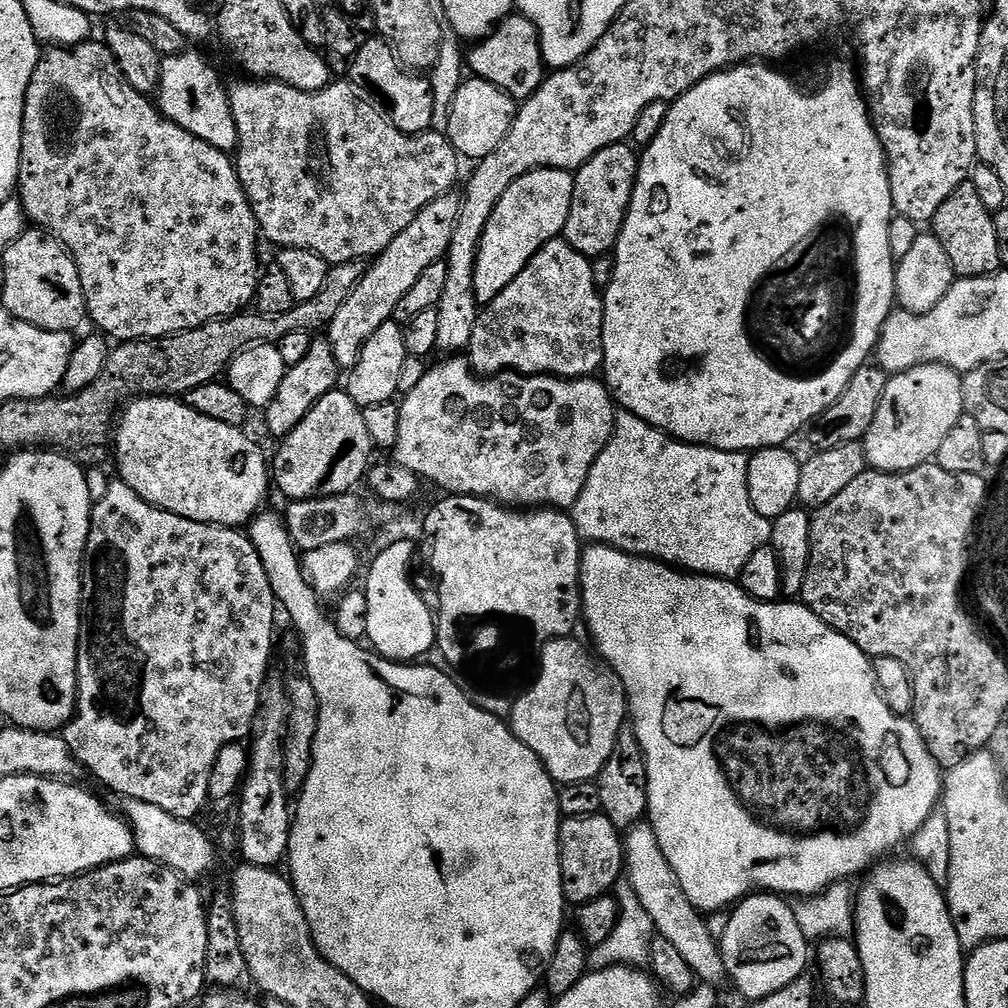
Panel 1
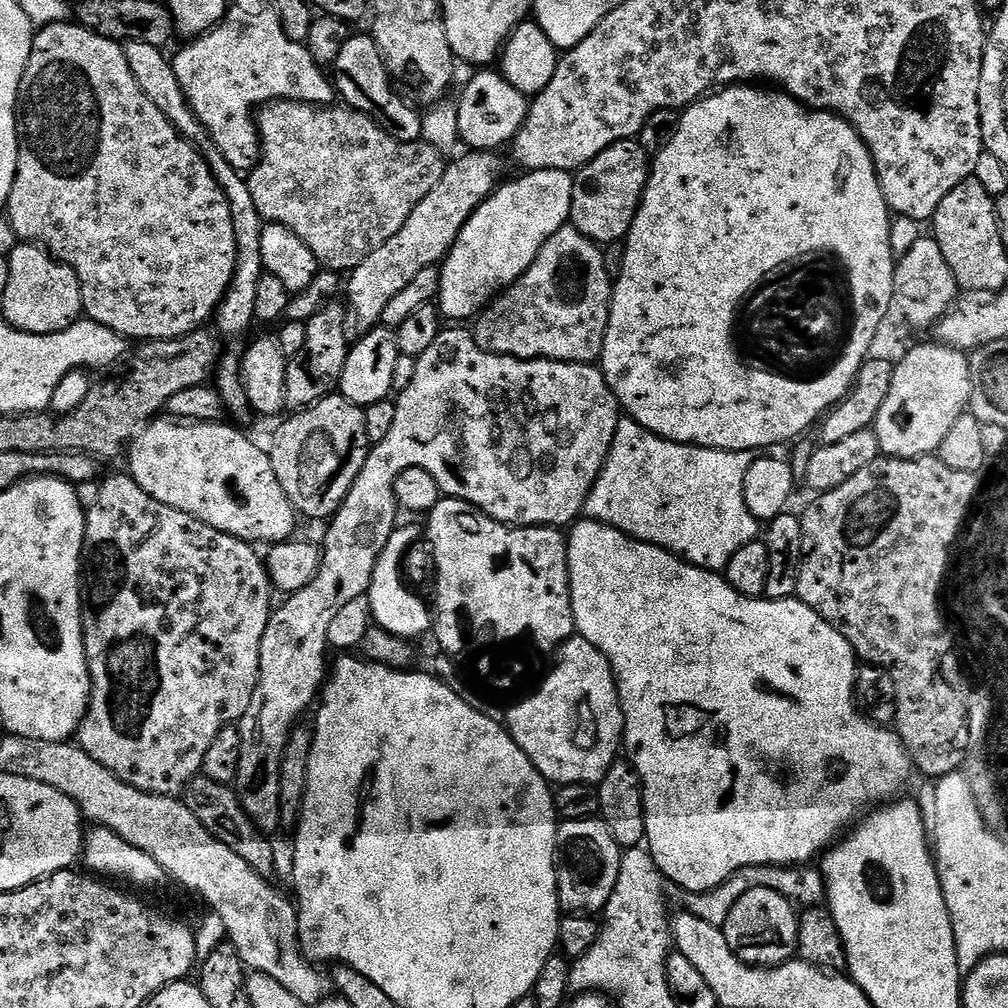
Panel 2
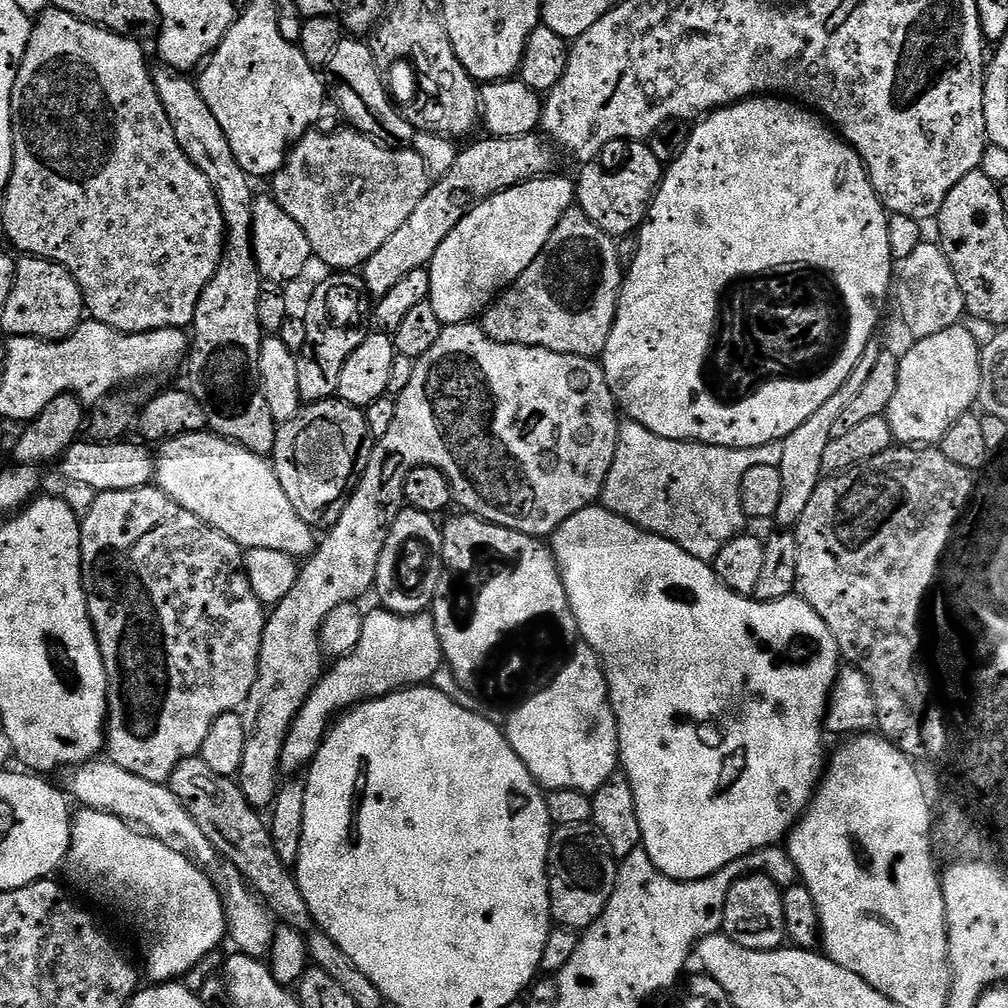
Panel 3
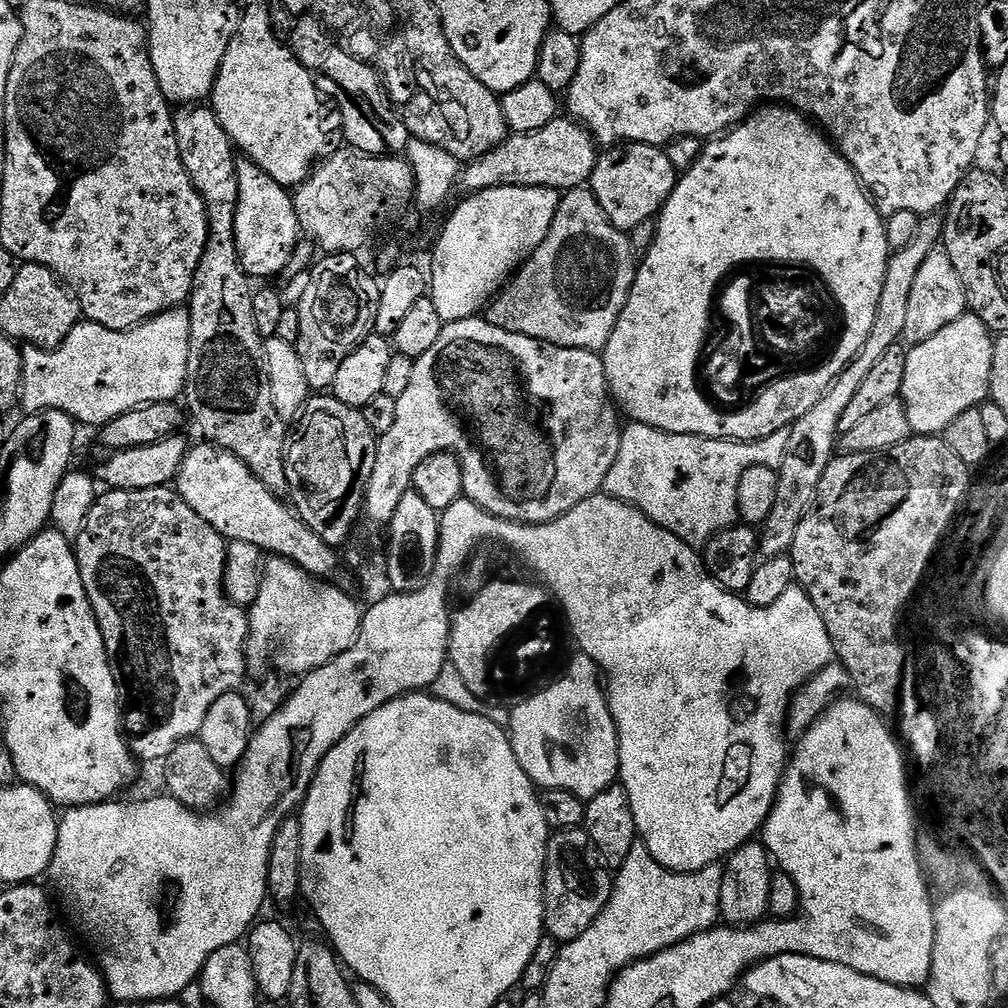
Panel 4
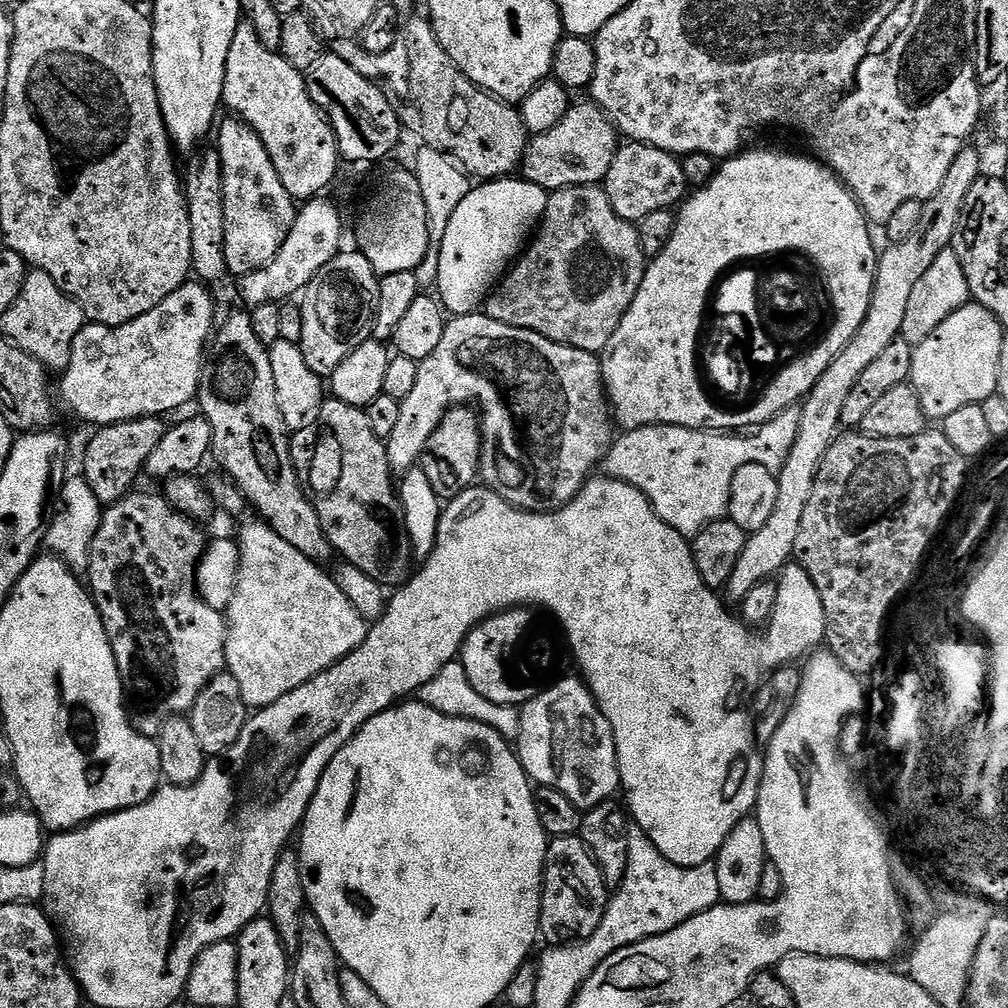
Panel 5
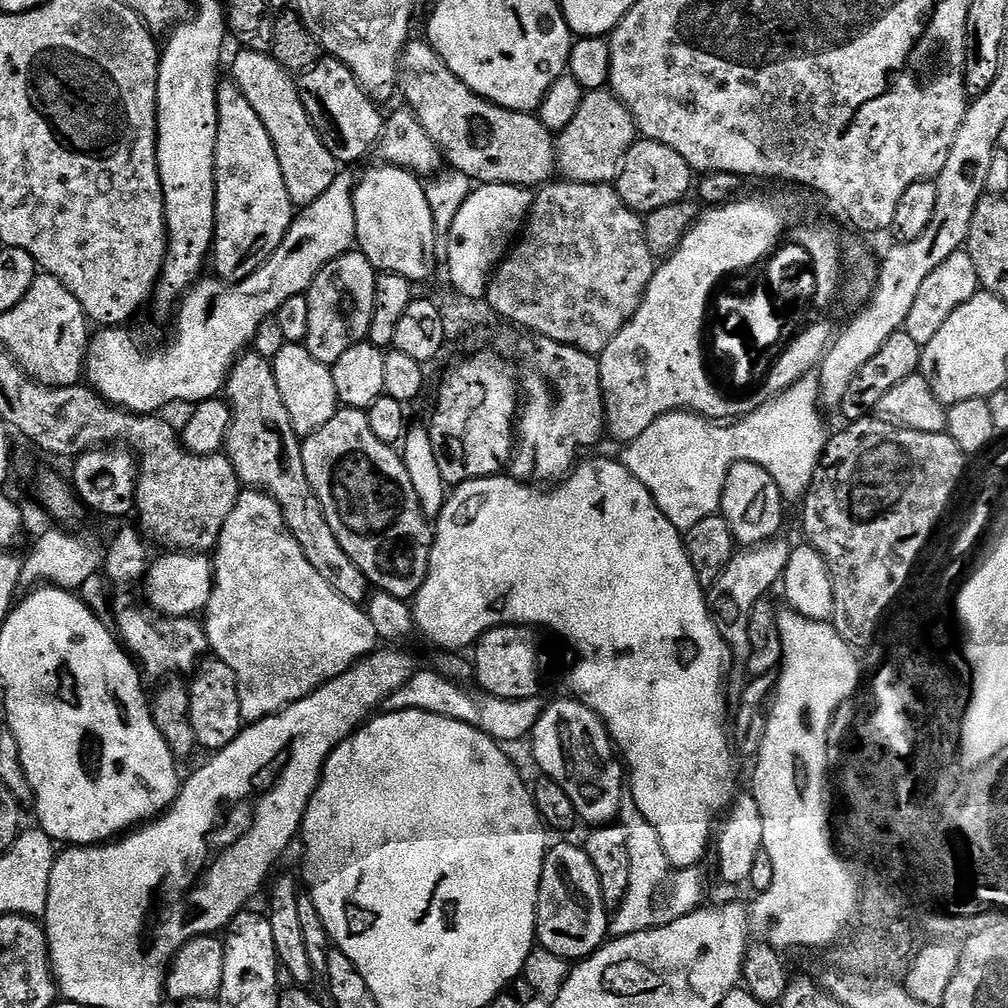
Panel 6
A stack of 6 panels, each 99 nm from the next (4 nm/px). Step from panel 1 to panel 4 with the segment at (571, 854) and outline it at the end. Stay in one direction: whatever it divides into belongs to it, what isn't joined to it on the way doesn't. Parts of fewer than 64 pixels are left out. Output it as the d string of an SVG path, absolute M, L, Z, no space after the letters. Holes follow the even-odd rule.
M583 827L557 831L549 839L548 860L544 864L544 931L561 945L582 938L582 934L590 930L612 893L613 877L609 869L595 868L590 861L584 860L593 852L592 840Z

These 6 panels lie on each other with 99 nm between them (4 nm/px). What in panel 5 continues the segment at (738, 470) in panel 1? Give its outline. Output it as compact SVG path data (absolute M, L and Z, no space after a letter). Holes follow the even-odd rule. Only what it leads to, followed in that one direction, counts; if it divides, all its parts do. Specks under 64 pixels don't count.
M789 410L778 414L769 424L747 434L729 434L724 430L705 430L703 428L683 428L682 426L666 426L655 424L645 428L633 428L625 431L624 436L617 435L612 441L602 465L602 472L609 480L621 480L634 486L654 506L658 518L666 522L678 534L686 538L697 536L710 522L723 520L728 516L730 502L730 486L734 482L734 474L747 464L766 466L770 471L779 474L790 448L798 434L799 411Z

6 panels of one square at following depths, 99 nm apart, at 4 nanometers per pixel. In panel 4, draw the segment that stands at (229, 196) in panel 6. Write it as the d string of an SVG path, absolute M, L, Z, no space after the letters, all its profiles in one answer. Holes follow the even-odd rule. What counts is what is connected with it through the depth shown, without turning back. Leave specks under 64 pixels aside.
M240 158L236 161L238 170L238 214L234 214L234 238L238 242L238 258L244 273L250 278L256 276L276 276L288 272L288 264L302 242L302 229L298 222L296 207L292 201L293 193L283 188L266 170L262 170L253 160Z

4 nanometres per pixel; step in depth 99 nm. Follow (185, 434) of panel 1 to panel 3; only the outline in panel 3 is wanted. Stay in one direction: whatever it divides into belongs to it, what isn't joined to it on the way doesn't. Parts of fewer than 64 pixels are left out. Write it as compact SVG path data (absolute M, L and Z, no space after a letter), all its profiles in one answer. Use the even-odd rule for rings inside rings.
M211 430L175 436L172 440L163 441L159 448L155 487L161 488L167 496L174 498L174 502L178 502L178 506L190 510L190 514L194 514L214 530L226 534L226 538L230 538L242 550L282 550L282 554L297 558L307 558L315 552L317 533L309 524L302 522L302 518L298 518L298 510L294 510L290 498L286 498L286 490L282 490L282 482L278 482L276 469L265 457L254 454Z

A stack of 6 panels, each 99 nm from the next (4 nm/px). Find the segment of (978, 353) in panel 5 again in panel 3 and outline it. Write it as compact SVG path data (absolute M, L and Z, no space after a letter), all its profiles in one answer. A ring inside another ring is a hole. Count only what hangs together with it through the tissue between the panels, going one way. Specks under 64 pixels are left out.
M957 326L955 328L947 328L941 330L938 334L930 334L930 338L922 338L915 341L911 346L912 349L908 353L900 356L900 369L898 370L898 390L894 390L894 399L891 400L887 410L888 421L890 422L890 430L892 431L893 441L899 442L904 446L936 446L939 445L942 434L946 434L946 430L950 430L950 425L958 418L962 418L962 414L973 411L974 405L980 398L980 350L981 341L976 341L976 336L970 329L965 326Z

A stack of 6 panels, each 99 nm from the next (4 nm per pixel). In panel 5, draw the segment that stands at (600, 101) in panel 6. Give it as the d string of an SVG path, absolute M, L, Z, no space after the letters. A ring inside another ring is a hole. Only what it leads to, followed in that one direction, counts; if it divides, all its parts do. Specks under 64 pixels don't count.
M595 102L587 103L573 103L558 126L529 139L522 165L523 179L542 186L551 194L563 188L599 185L606 178L618 147L616 125Z

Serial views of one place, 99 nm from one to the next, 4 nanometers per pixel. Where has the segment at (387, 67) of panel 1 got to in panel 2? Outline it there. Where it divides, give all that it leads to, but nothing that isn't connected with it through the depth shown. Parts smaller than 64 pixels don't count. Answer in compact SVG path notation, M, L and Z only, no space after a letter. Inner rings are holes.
M353 34L342 46L341 53L338 54L338 62L334 66L334 88L347 107L356 112L366 114L386 134L390 134L394 139L402 144L415 144L420 140L422 130L422 116L415 112L398 93L392 89L394 83L388 68L384 65L382 54L378 50L376 40L370 34Z

